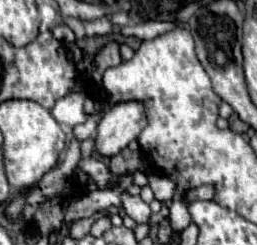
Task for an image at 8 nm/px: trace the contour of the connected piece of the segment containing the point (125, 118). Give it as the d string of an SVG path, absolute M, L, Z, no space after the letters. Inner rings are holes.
M121 101L109 105L95 135L95 149L103 157L113 157L125 149L147 127L147 113L141 101Z

